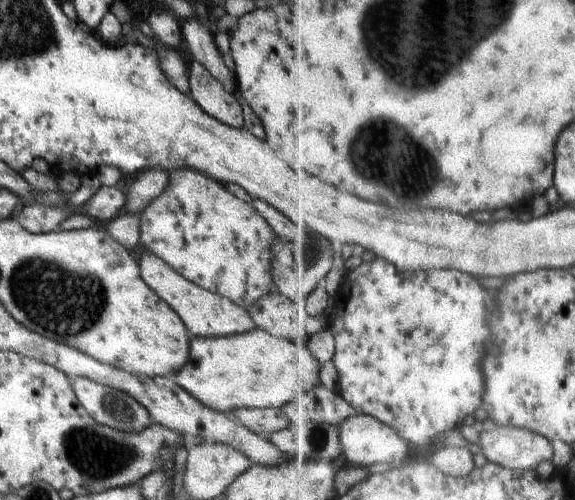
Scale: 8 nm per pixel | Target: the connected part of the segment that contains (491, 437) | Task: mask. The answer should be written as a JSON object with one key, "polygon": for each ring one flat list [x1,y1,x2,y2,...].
{"polygon":[[497,426,488,431,483,430,476,450,484,453,493,462,506,468,519,470,536,470,542,462,554,460,556,450,552,440,542,434,536,434,527,428,512,426]]}

